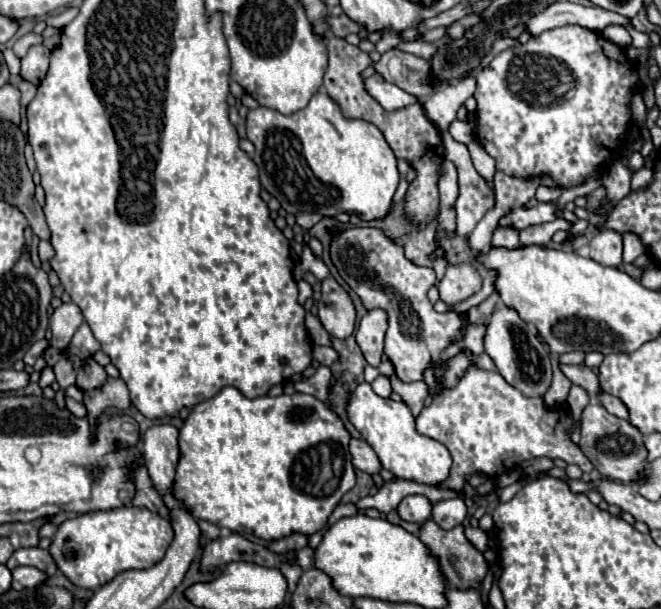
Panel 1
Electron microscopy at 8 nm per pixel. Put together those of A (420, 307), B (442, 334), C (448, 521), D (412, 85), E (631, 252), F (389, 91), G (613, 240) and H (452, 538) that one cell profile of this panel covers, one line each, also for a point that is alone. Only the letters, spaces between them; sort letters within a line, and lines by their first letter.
A B
C
D
E
F
G
H

